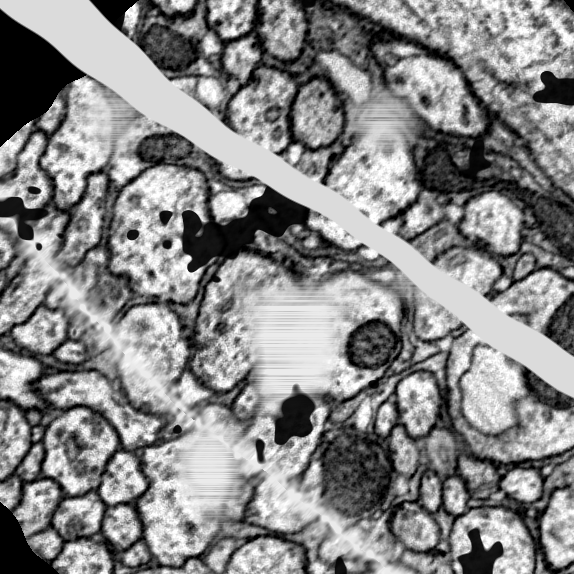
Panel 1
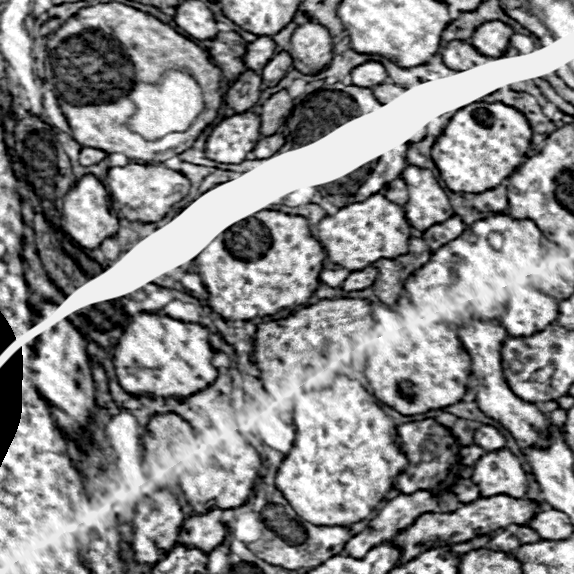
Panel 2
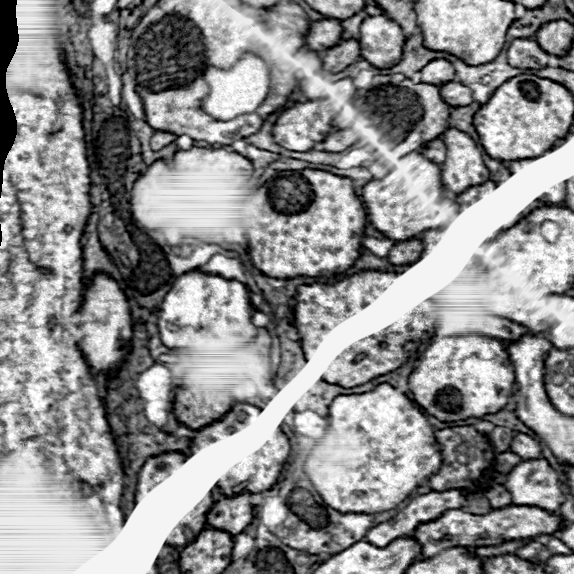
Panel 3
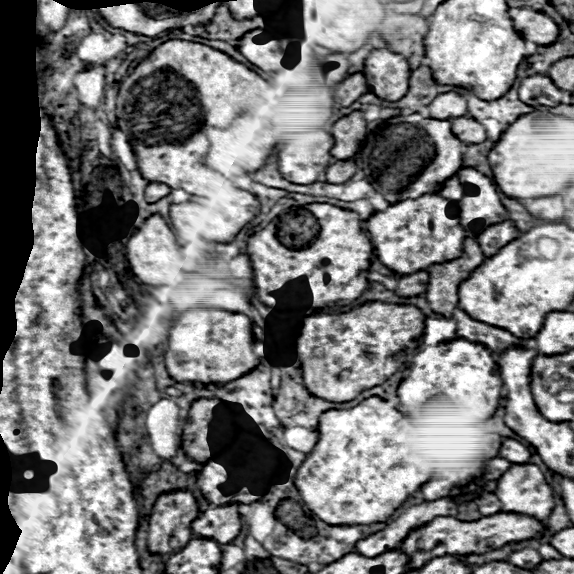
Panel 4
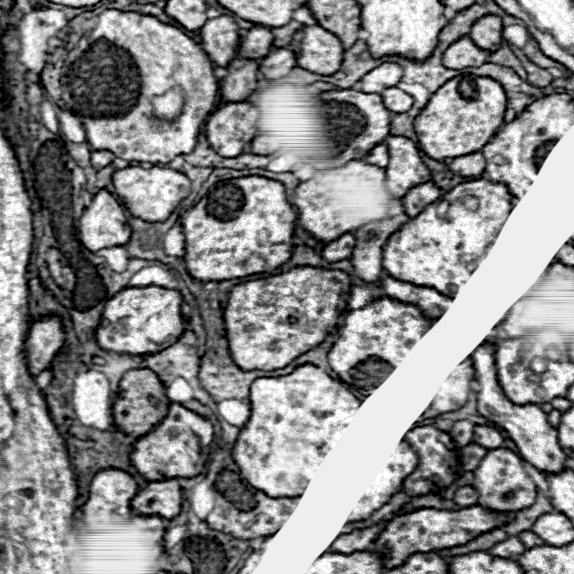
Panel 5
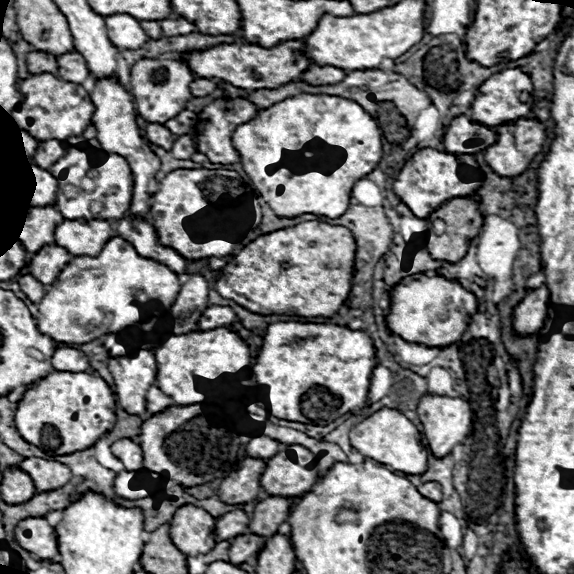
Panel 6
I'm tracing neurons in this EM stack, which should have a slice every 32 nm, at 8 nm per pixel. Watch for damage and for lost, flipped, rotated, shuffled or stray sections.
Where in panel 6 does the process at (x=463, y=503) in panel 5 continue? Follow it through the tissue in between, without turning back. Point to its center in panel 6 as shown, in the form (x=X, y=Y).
(x=199, y=87)

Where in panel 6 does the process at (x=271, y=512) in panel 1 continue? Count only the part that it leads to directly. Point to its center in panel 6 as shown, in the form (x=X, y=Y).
(x=133, y=374)

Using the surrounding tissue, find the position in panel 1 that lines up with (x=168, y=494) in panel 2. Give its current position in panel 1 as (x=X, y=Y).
(x=293, y=54)

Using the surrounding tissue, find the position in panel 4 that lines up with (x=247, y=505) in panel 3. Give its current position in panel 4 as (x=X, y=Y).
(x=236, y=516)

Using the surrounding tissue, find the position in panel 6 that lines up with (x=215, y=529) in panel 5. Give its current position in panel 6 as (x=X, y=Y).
(x=422, y=92)

